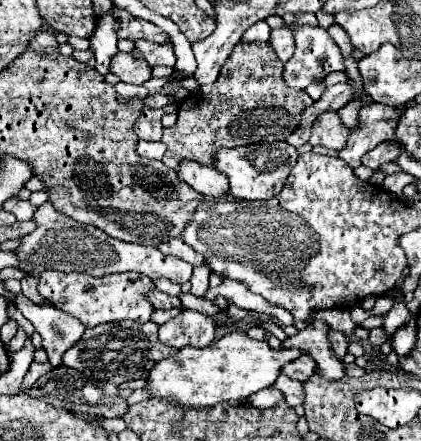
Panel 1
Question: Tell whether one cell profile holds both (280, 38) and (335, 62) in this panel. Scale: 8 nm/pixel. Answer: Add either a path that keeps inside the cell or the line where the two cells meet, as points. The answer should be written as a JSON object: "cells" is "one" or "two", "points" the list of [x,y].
{"cells":"two","points":[[284,64],[289,62],[289,59],[291,59],[296,49],[292,28]]}

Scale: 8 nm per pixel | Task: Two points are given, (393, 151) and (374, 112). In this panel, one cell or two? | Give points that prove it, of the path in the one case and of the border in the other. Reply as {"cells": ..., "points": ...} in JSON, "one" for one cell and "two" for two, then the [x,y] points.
{"cells":"two","points":[[362,164],[362,158],[365,156],[365,153],[368,153],[381,143],[395,141]]}

